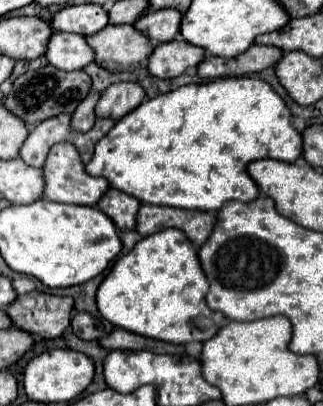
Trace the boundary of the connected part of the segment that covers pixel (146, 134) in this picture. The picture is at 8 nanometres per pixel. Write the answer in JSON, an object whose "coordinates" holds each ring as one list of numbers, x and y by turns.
{"coordinates":[[226,77,226,79,216,79,216,81,210,81,210,83,204,83,204,85,184,85,176,91,158,95,158,97,148,99,142,105,138,105,132,113,128,113,120,121,116,121,116,125,96,143,96,151,94,151,92,161,86,165,86,173,92,175,92,177,104,177,110,183,110,187,136,197,140,203,166,205,166,207,178,207,178,209,196,209,196,211,214,211,216,213,226,201,236,199,236,201,248,203,248,201,254,201,258,197,256,195,256,183,250,179,250,175,246,171,246,165,250,161,270,157,270,159,292,163,300,155,302,155,302,137,290,125,290,111,284,105,284,101,278,97,278,93,266,81,262,81,258,77]]}

